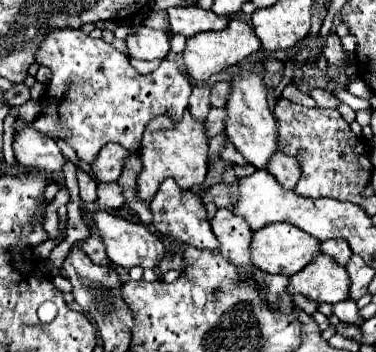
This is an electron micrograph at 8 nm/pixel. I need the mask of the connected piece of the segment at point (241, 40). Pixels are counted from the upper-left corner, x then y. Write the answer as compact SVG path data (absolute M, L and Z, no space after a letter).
M231 18L229 20L229 26L225 30L219 30L219 32L203 32L199 36L187 38L187 48L183 52L185 72L189 76L193 76L193 80L203 82L211 74L221 72L227 66L241 64L247 56L255 54L259 48L261 48L261 44L259 44L259 38L255 36L253 24L249 24L247 20L241 20L241 18Z

